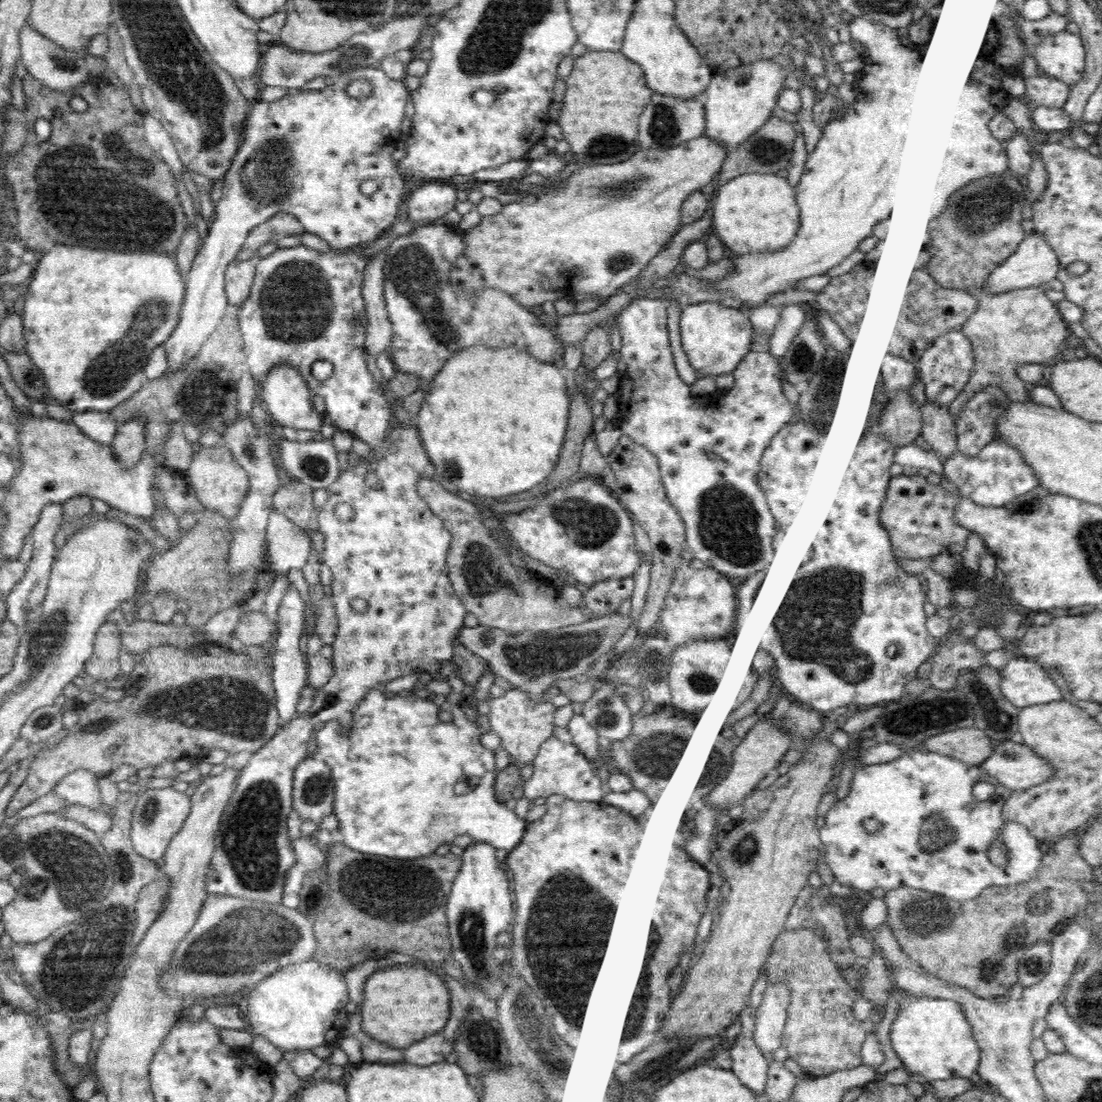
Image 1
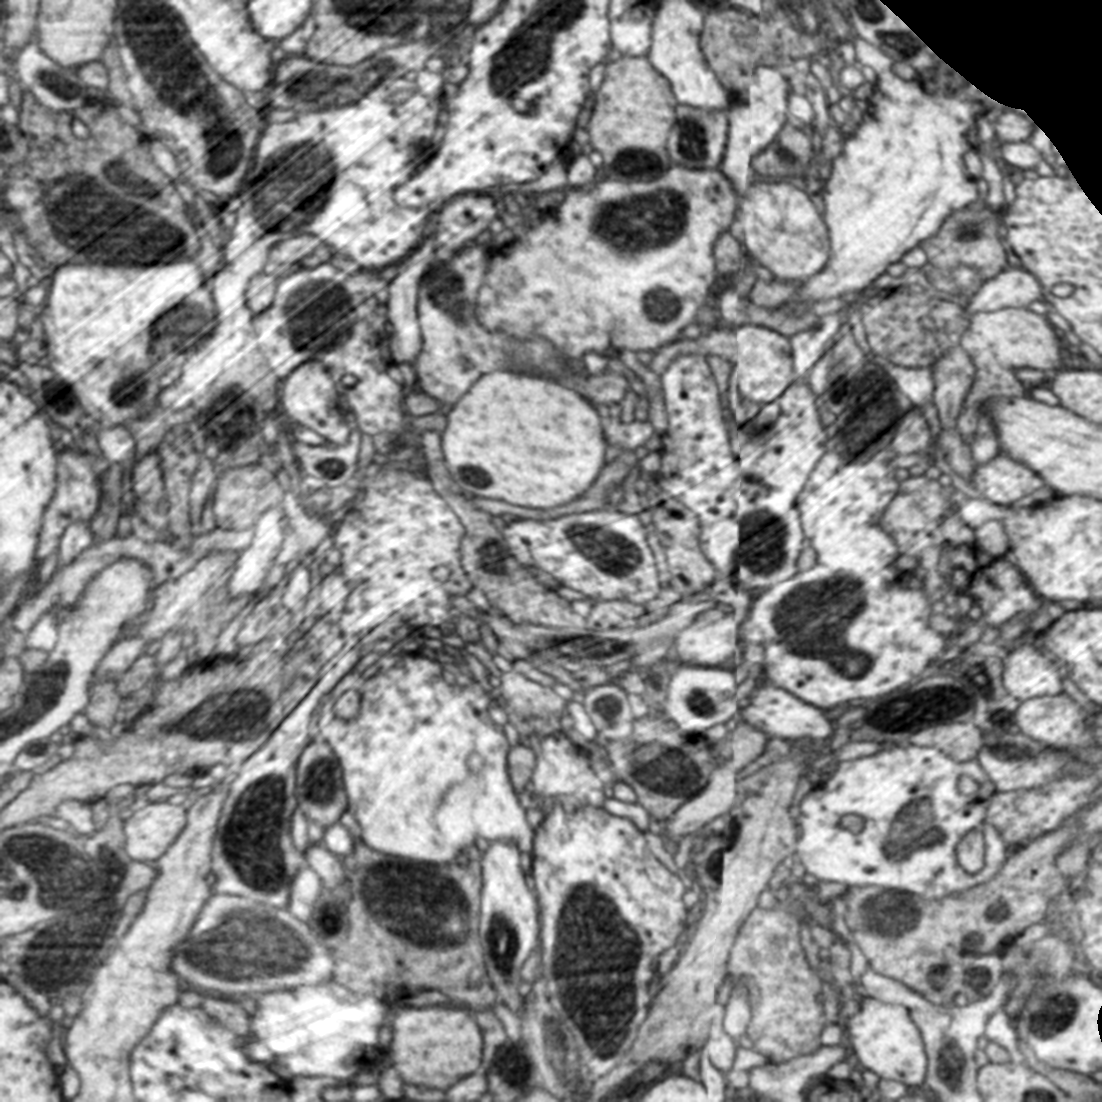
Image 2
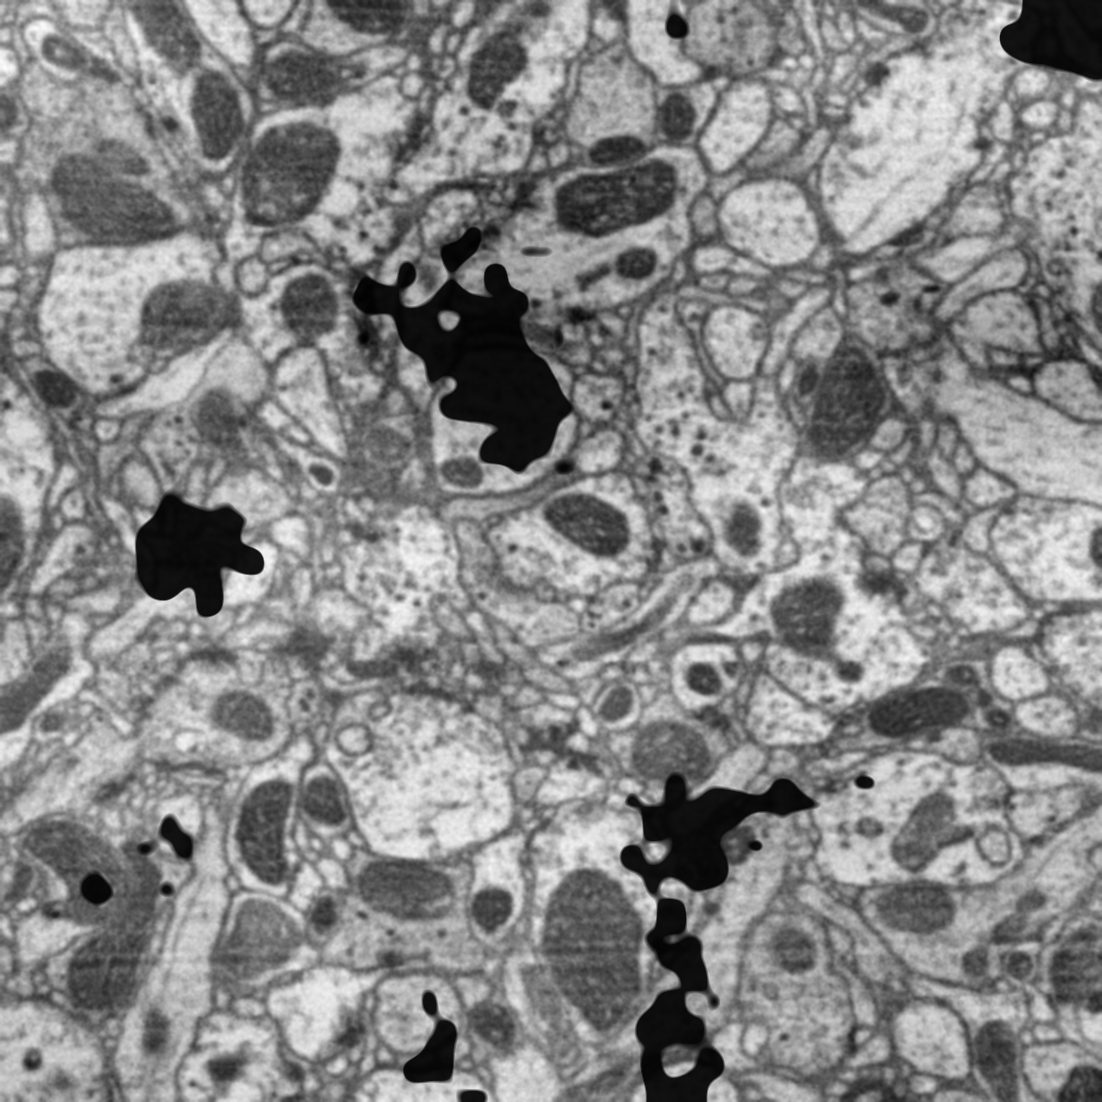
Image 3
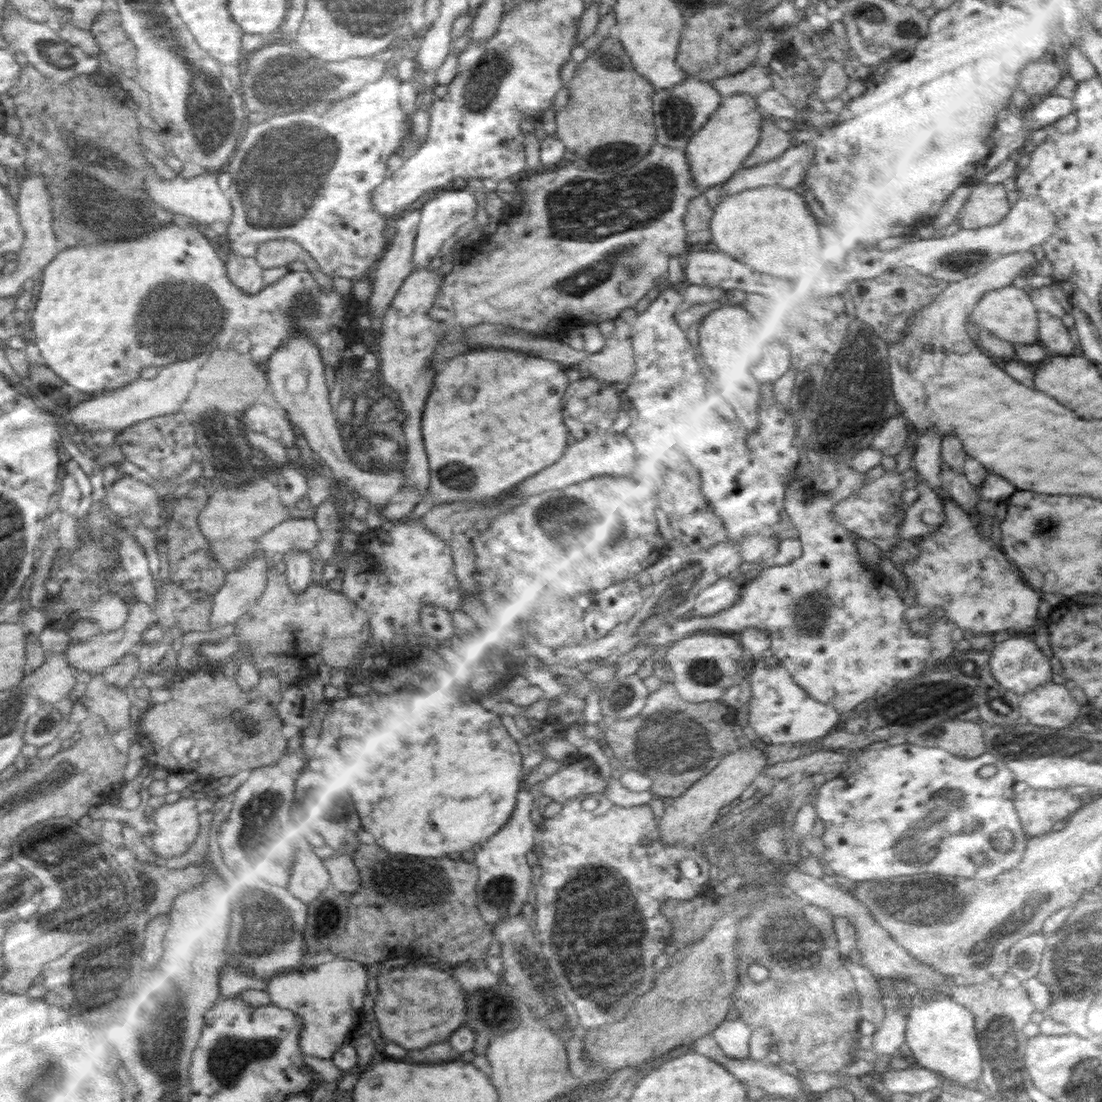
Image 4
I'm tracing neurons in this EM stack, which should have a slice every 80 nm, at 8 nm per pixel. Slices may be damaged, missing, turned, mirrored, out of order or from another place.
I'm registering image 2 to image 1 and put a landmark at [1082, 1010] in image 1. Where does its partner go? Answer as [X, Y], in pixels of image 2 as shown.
[1022, 1024]

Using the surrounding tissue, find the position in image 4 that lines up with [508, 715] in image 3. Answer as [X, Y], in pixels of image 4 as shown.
[513, 709]

